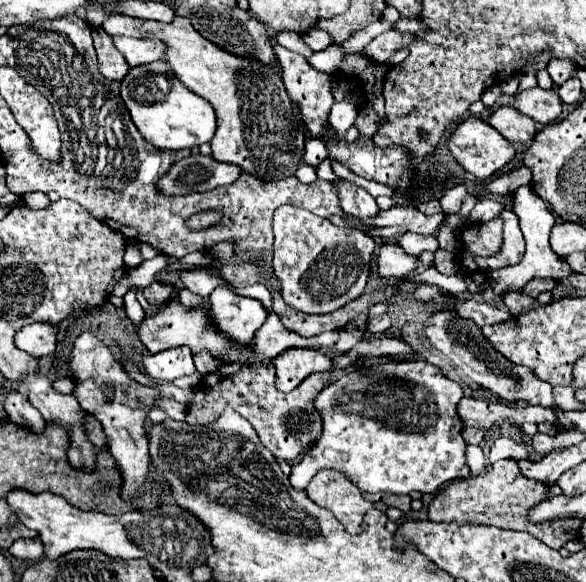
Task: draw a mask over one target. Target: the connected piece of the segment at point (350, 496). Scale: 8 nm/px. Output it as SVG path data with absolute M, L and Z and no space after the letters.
M332 469L320 471L310 481L306 491L312 501L320 503L320 507L330 509L334 517L340 519L340 523L346 527L346 531L354 535L362 531L362 517L369 509L377 507L383 512L388 509L384 503L366 501L356 485Z

